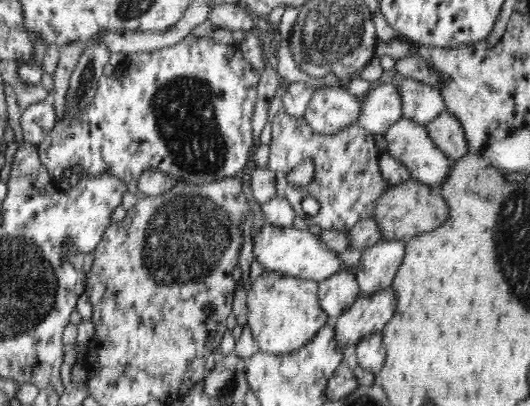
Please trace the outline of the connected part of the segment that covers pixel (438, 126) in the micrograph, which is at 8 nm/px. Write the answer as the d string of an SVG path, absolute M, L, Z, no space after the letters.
M443 112L438 118L425 125L429 137L452 161L463 158L469 152L463 125L449 112Z

